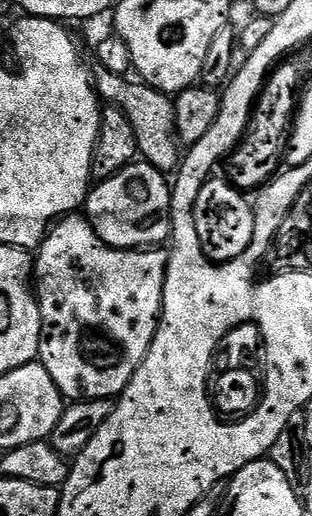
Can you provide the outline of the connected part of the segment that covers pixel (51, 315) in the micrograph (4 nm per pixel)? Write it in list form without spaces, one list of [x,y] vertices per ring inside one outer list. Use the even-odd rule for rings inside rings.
[[[69,215],[61,217],[59,221],[53,224],[48,230],[40,248],[34,257],[34,292],[36,300],[40,303],[40,356],[39,364],[50,371],[50,379],[58,387],[58,391],[72,403],[82,401],[103,401],[105,399],[119,398],[124,392],[124,388],[130,383],[134,371],[146,359],[146,355],[152,346],[152,340],[156,334],[156,328],[160,326],[160,315],[164,311],[164,288],[166,287],[166,271],[168,270],[168,255],[163,248],[153,247],[150,249],[115,249],[102,239],[94,231],[94,227],[89,223],[87,216]]]

